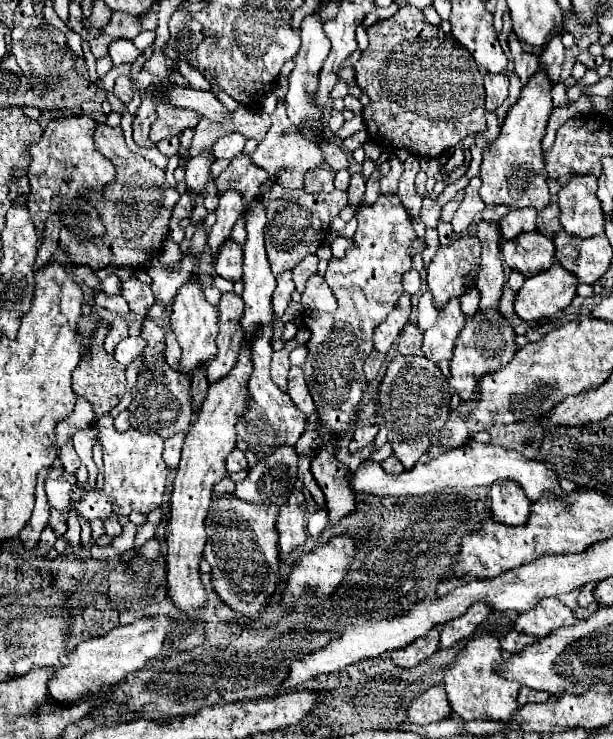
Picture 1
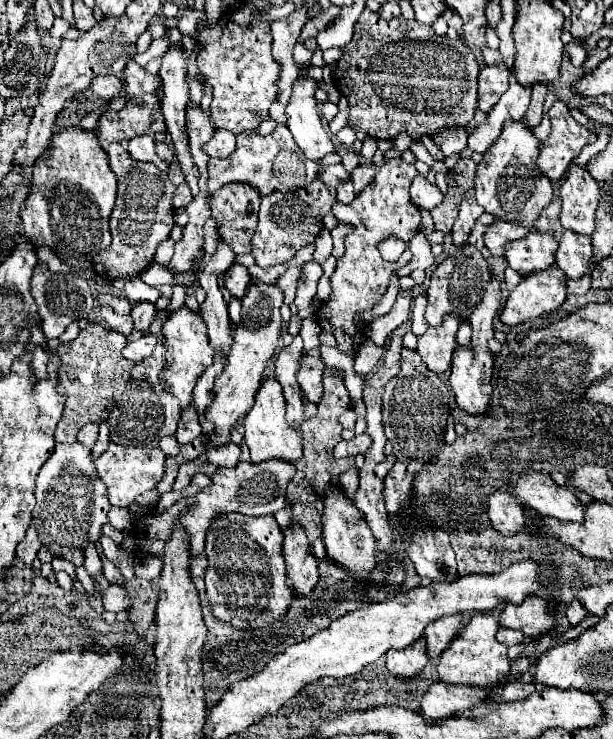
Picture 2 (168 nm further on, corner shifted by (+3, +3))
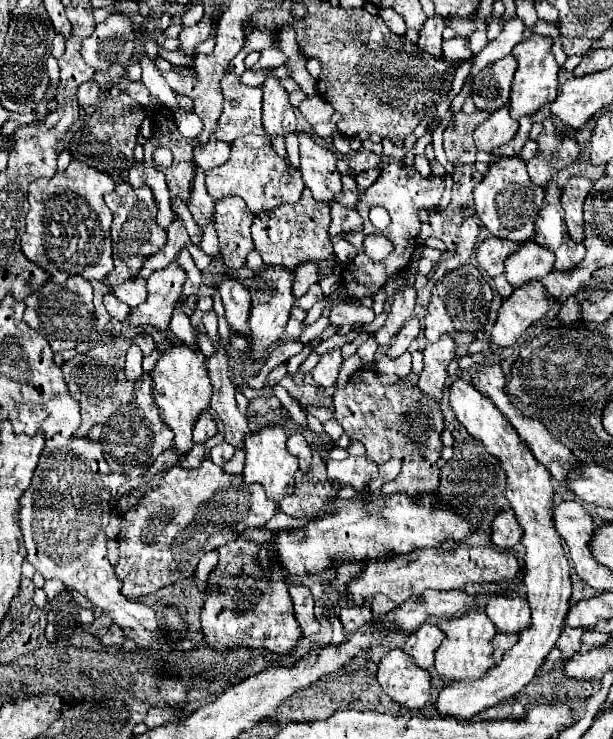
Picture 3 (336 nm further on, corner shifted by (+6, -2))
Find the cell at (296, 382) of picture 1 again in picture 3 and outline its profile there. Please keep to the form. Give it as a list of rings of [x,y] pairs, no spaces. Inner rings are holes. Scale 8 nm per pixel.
[[[334,348],[326,354],[322,354],[320,362],[314,366],[312,370],[312,378],[314,378],[314,384],[316,386],[322,386],[322,388],[330,388],[338,376],[338,370],[340,370],[340,364],[342,364],[342,356],[340,356],[340,348]]]

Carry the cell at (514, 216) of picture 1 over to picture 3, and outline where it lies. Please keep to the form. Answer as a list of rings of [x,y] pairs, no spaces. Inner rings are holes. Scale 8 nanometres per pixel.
[[[490,236],[484,242],[480,242],[476,258],[480,268],[486,270],[492,278],[496,278],[498,274],[504,274],[506,256],[516,252],[518,248],[520,244],[514,244],[512,240],[498,240],[496,236]]]

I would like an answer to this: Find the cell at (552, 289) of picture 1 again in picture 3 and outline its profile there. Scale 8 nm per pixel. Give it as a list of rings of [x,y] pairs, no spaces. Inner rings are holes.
[[[532,280],[516,288],[500,306],[498,320],[492,328],[494,346],[510,346],[516,338],[536,320],[544,318],[554,306],[554,298],[542,288],[538,280]]]

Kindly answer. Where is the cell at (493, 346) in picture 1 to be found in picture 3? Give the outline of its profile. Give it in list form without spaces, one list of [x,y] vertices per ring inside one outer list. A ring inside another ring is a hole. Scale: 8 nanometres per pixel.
[[[458,378],[450,384],[450,408],[454,410],[456,418],[462,422],[462,426],[480,440],[490,454],[494,454],[508,476],[508,488],[506,498],[510,502],[510,508],[516,514],[516,520],[520,522],[524,536],[522,544],[526,548],[524,558],[524,584],[526,584],[526,600],[532,608],[532,628],[520,634],[520,640],[514,648],[504,652],[504,658],[498,666],[490,668],[486,676],[478,680],[462,680],[462,682],[448,682],[434,708],[442,716],[462,718],[470,720],[482,710],[496,706],[504,700],[510,700],[518,692],[524,690],[524,686],[534,678],[536,670],[544,664],[548,652],[556,646],[556,640],[560,638],[560,632],[564,628],[566,614],[570,610],[570,564],[562,552],[560,536],[554,530],[552,520],[552,482],[550,472],[532,456],[528,446],[520,440],[518,432],[512,428],[508,418],[498,410],[498,406],[486,398],[482,392],[474,388],[472,382]]]

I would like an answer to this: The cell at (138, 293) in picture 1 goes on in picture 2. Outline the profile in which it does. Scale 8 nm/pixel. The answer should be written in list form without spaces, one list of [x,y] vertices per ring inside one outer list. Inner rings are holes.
[[[141,301],[133,307],[131,311],[131,319],[133,319],[133,325],[137,331],[147,331],[149,325],[153,323],[155,319],[155,305],[153,303],[147,303],[147,301]]]

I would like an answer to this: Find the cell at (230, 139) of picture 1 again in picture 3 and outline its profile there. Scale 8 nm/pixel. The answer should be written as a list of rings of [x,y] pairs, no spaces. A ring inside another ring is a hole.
[[[210,136],[210,142],[206,146],[198,144],[194,148],[194,162],[202,170],[210,170],[210,168],[224,164],[228,160],[228,156],[230,156],[230,144],[220,142],[216,136]]]

